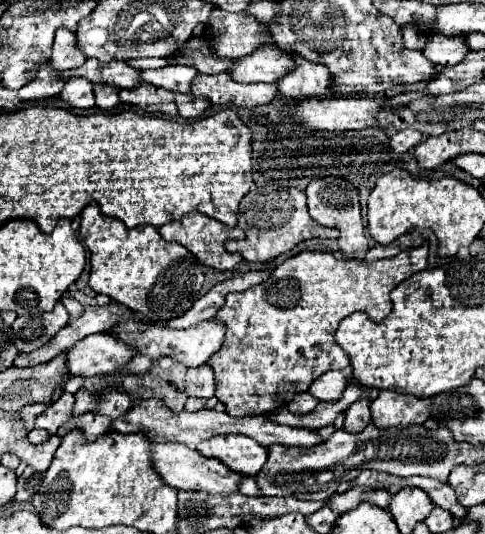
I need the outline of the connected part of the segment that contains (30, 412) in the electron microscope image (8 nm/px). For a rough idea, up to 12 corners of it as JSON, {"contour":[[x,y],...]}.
{"contour":[[29,404],[21,410],[25,428],[33,430],[35,416],[45,410],[45,404]]}

